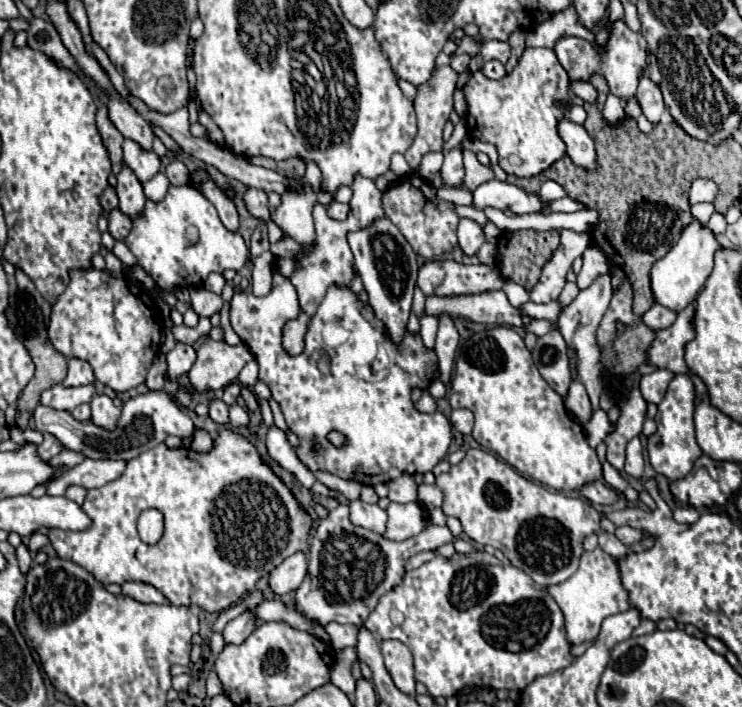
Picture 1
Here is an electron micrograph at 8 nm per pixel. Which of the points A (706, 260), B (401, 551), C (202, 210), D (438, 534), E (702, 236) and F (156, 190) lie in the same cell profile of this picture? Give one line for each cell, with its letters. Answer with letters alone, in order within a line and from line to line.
A E
B D
C
F

